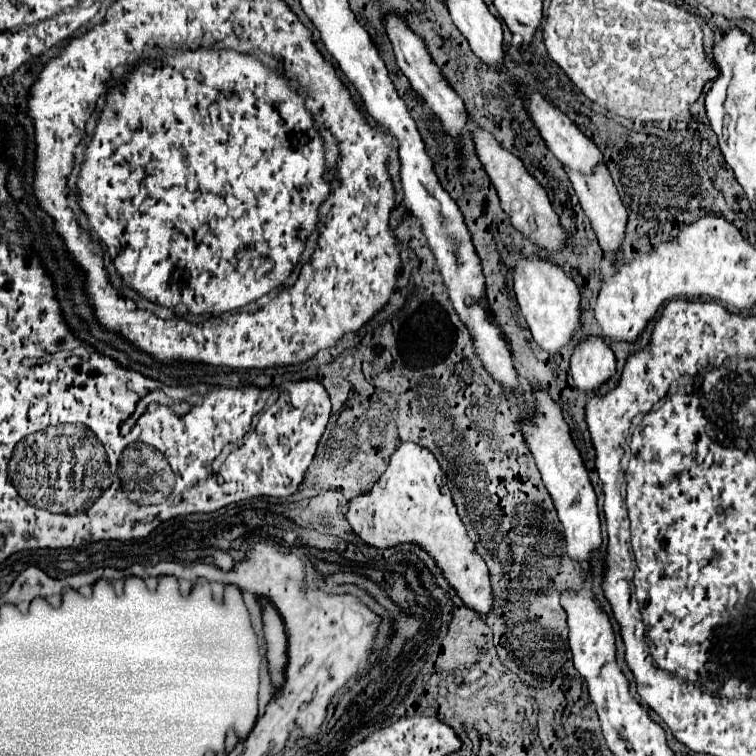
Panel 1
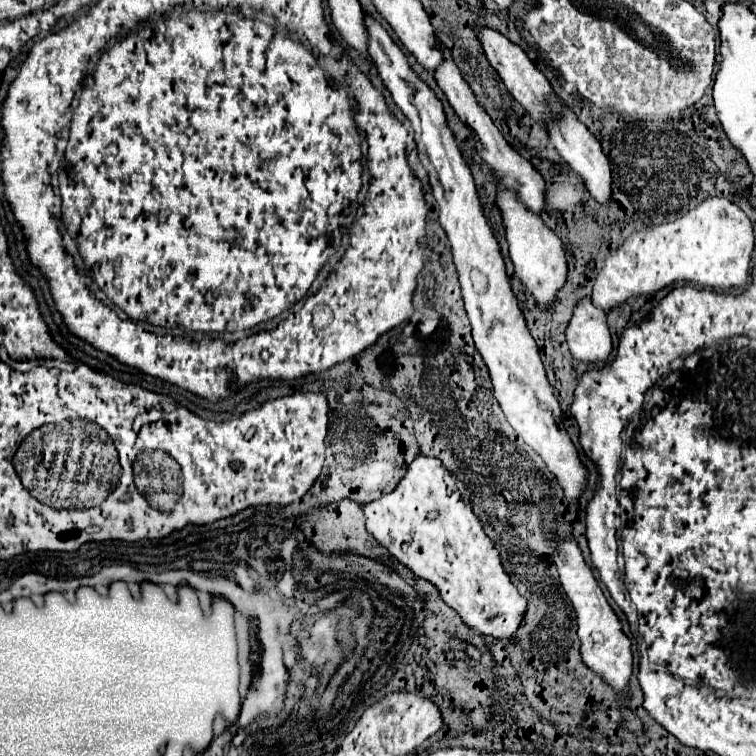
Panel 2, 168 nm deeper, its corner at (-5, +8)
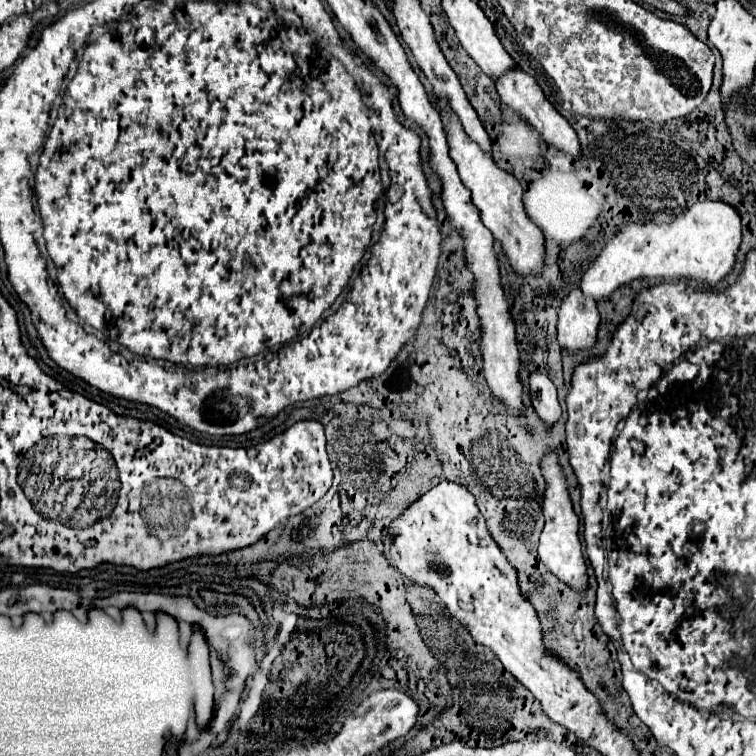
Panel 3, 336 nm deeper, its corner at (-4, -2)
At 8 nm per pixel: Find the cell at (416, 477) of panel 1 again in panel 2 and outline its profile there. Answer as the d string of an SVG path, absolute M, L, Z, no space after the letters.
M419 455L399 487L363 507L367 531L413 575L433 583L441 599L459 613L465 625L495 639L515 643L527 599L519 595L501 565L499 551L483 531L477 515L463 501L465 486L439 459Z

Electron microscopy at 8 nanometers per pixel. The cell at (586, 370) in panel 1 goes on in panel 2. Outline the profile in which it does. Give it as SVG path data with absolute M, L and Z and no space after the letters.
M583 297L583 301L575 305L565 337L577 361L607 361L613 349L605 311L595 307L589 297Z

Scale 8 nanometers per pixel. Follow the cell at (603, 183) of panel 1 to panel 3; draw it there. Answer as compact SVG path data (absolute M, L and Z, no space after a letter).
M522 69L510 71L510 73L506 73L504 77L500 77L500 79L496 81L496 89L498 89L498 93L500 93L502 103L506 103L506 105L508 105L510 109L514 109L526 123L530 123L532 129L536 129L536 131L542 135L542 139L544 139L550 147L554 147L554 149L566 153L572 161L580 161L580 159L582 159L582 145L580 145L580 139L578 139L576 131L574 131L572 125L554 109L554 105L546 99L544 91L540 89L540 85L536 83L534 77L530 77L530 75L524 73Z

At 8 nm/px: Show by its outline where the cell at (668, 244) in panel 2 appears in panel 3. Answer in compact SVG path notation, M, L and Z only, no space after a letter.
M702 201L692 205L684 217L662 225L626 225L612 237L590 269L584 273L580 289L596 301L608 299L622 285L634 279L686 279L716 285L732 273L742 241L742 223L734 207L722 201Z

